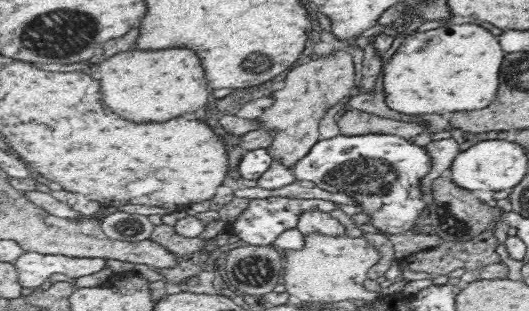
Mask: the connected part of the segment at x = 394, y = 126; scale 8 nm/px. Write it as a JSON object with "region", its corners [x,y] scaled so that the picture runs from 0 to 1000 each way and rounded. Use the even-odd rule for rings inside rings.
{"region":[[[677,350],[660,354],[647,373],[637,389],[637,405],[641,405],[648,437],[737,431],[781,450],[803,421],[798,399],[728,383],[701,363],[686,363]]]}

